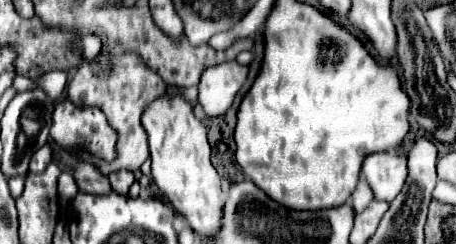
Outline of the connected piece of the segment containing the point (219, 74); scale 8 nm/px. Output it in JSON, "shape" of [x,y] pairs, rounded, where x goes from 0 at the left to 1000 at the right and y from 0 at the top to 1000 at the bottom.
{"shape":[[[498,250],[454,283],[436,340],[436,430],[458,480],[489,471],[529,373],[546,275],[520,250]]]}

